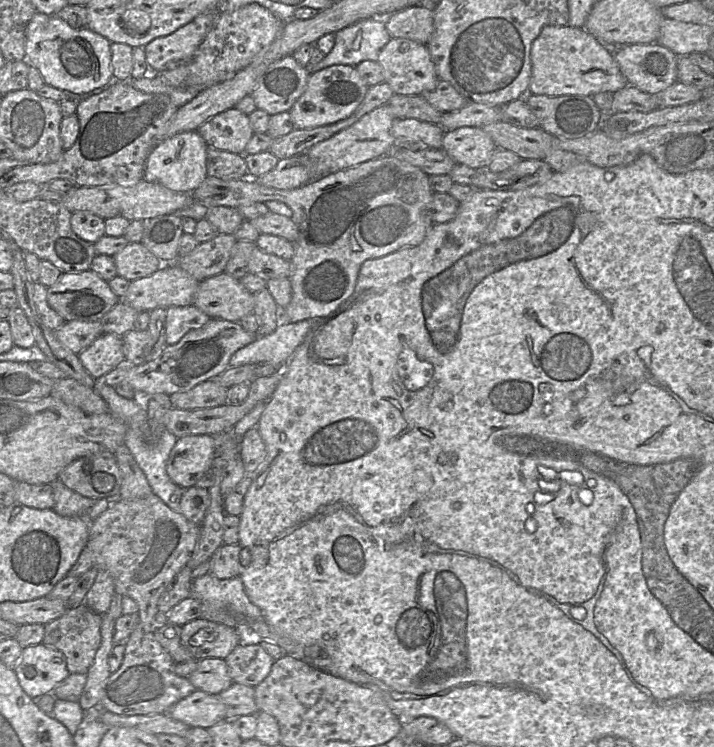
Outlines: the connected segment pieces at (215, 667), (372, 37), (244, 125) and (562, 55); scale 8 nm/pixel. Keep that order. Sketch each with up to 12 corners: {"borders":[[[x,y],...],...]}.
{"borders":[[[198,660],[188,679],[219,695],[233,684],[226,661]],[[384,18],[335,33],[334,47],[309,72],[377,61],[390,39]],[[235,107],[197,132],[209,147],[240,155],[254,134]],[[543,27],[529,94],[593,96],[628,85],[585,28]]]}

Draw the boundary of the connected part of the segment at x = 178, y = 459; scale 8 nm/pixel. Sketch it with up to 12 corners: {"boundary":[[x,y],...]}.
{"boundary":[[215,437],[178,438],[166,471],[187,489],[210,472]]}

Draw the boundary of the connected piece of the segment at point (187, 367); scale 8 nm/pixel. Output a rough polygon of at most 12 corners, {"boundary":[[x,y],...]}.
{"boundary":[[210,319],[158,358],[102,381],[142,399],[170,397],[222,374],[257,337]]}

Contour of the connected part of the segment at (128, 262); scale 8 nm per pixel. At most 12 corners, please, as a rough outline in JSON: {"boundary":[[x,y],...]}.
{"boundary":[[141,242],[113,259],[117,275],[130,282],[163,265]]}

